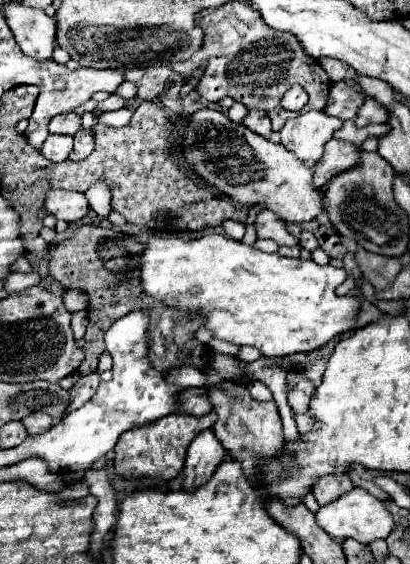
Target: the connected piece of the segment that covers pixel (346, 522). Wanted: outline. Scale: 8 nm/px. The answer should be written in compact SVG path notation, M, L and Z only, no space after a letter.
M354 487L350 493L342 495L338 501L320 507L318 511L318 525L322 529L326 529L328 535L332 535L334 539L356 539L364 545L376 541L376 539L386 539L388 533L392 533L394 529L394 521L392 521L392 513L386 509L386 505L382 501L378 501L376 497L372 497L368 491L364 491L362 487Z

